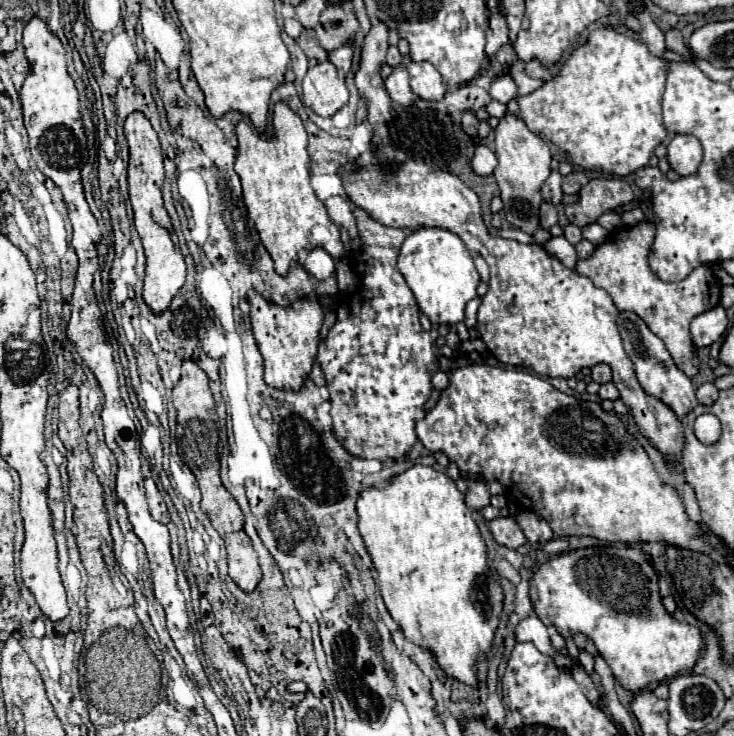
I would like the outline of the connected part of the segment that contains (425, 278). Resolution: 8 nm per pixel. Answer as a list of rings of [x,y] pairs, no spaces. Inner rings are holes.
[[[443,228],[415,230],[401,246],[397,270],[411,288],[419,310],[433,324],[457,324],[465,318],[465,304],[477,296],[479,272],[463,240]]]

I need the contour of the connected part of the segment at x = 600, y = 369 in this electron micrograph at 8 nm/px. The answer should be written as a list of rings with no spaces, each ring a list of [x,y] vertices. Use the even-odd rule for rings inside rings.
[[[597,364],[591,368],[591,378],[599,384],[605,384],[611,380],[611,368],[607,364]]]

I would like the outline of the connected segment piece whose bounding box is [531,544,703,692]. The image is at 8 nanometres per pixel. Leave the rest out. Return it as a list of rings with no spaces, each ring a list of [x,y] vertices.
[[[625,544],[583,548],[569,554],[559,554],[541,566],[531,580],[531,600],[535,600],[535,614],[543,624],[553,624],[563,638],[577,632],[589,636],[613,670],[615,678],[629,692],[639,692],[651,682],[663,682],[677,676],[681,670],[693,668],[699,656],[699,648],[703,646],[697,628],[681,624],[673,620],[671,614],[667,614],[661,604],[657,578],[659,576],[655,568],[641,550]]]

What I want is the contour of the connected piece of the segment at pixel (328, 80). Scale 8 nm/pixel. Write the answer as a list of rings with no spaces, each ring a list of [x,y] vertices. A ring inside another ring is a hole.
[[[331,62],[311,64],[303,78],[303,102],[319,116],[333,116],[349,100],[345,80]]]

